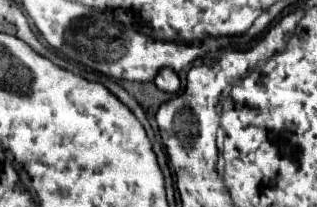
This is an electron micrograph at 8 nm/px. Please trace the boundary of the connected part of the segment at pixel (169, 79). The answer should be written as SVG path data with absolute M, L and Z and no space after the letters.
M164 69L162 73L158 73L158 77L154 77L154 83L166 93L178 93L180 89L180 79L172 69Z

